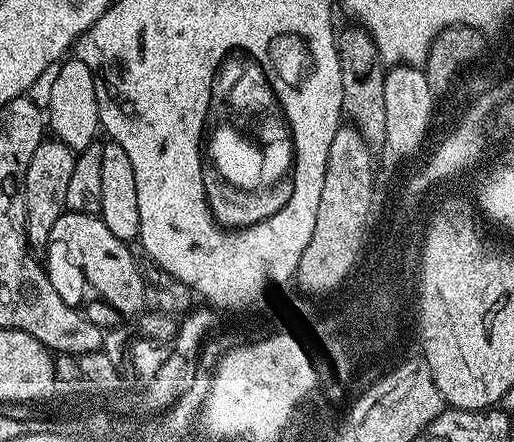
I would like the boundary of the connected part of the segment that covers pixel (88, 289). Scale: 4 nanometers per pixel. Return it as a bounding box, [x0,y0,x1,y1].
[43,212,146,328]

